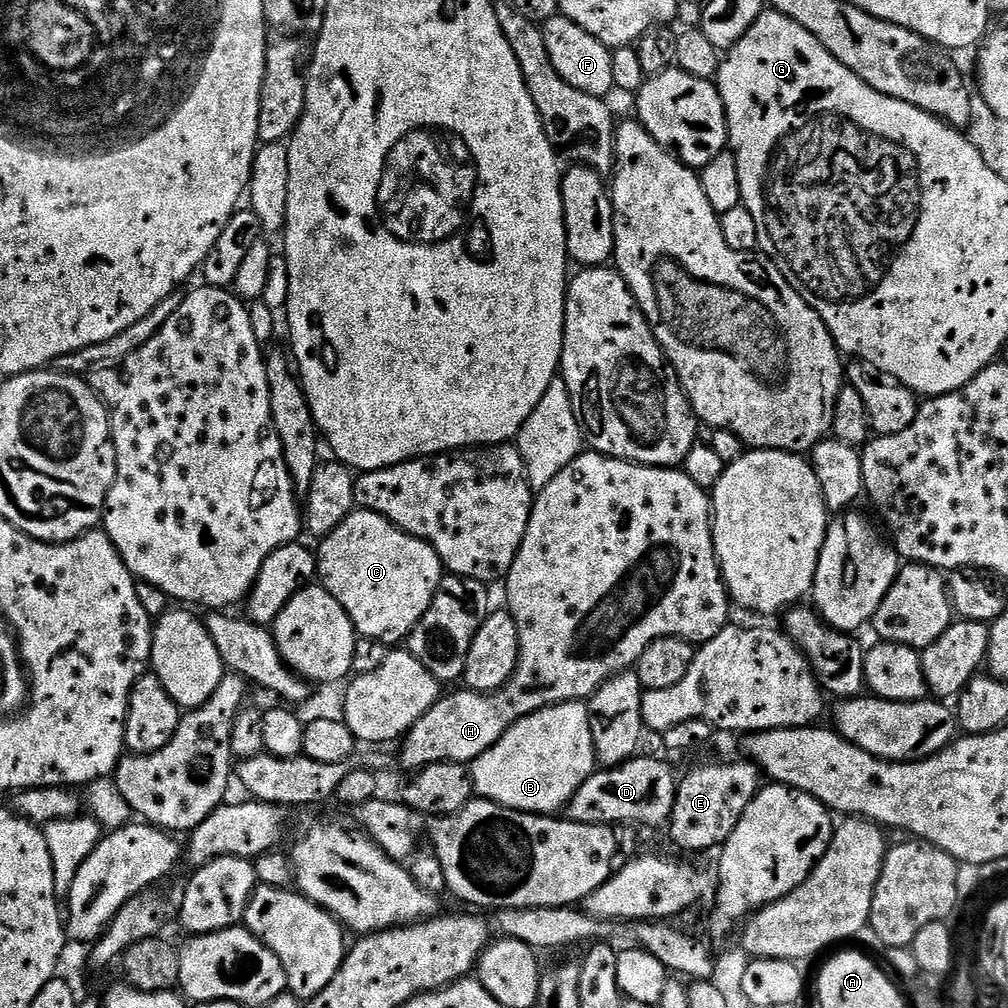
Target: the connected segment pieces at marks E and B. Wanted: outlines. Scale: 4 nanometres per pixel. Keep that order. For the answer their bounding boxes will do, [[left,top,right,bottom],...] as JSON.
[[666,758,762,852],[470,702,598,813]]

